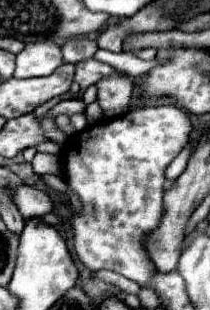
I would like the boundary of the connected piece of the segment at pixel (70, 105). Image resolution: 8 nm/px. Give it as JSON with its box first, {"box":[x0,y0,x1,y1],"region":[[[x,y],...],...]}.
{"box":[46,99,86,117],"region":[[[62,99],[62,101],[58,101],[46,115],[48,115],[48,117],[58,117],[60,113],[74,115],[74,113],[84,113],[84,111],[86,111],[84,101],[80,101],[80,99]]]}

